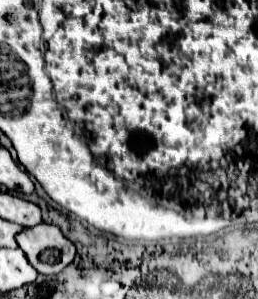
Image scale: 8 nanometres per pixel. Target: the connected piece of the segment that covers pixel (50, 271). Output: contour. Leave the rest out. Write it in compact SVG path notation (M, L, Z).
M51 223L25 229L25 233L17 237L17 243L29 257L29 263L43 275L55 275L75 259L75 243Z

